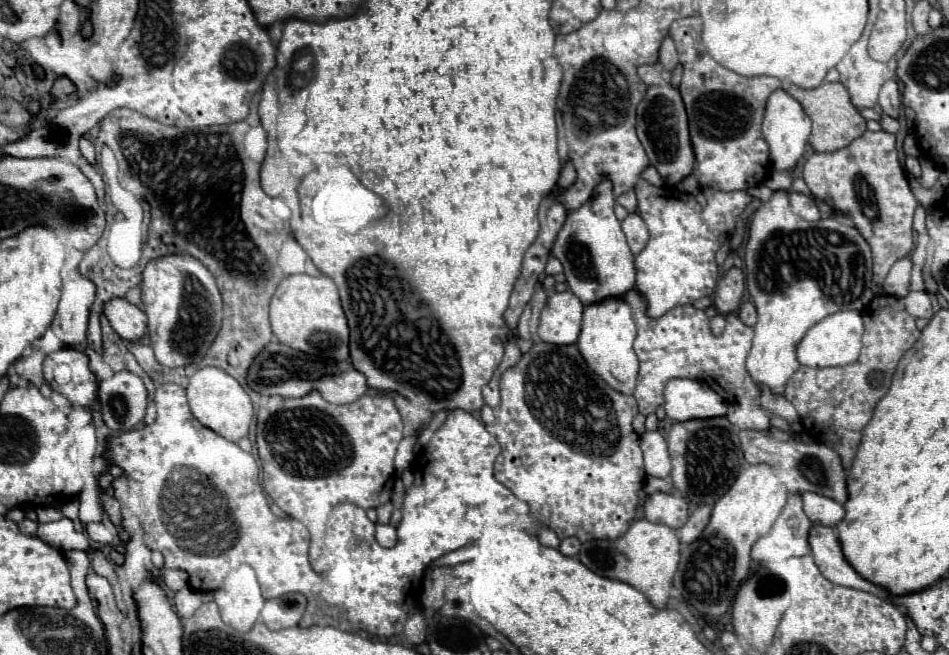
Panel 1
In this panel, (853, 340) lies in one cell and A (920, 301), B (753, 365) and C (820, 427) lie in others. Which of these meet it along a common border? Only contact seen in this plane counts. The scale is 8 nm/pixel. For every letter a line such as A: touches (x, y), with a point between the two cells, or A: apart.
A: apart
B: touches (814, 324)
C: touches (843, 364)

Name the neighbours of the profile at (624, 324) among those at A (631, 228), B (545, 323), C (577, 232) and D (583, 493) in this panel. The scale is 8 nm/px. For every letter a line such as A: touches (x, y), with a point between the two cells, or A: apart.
A: apart
B: touches (581, 324)
C: touches (604, 298)
D: touches (597, 374)

